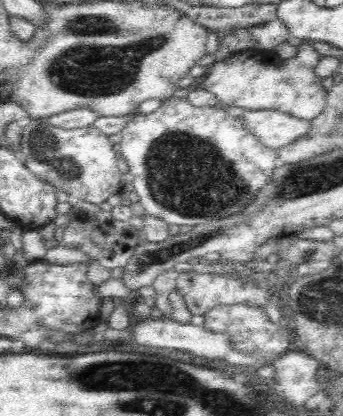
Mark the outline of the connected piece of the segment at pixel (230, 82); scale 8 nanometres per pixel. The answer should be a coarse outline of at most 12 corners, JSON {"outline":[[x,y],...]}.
{"outline":[[311,43],[275,64],[239,50],[198,86],[220,109],[314,120],[327,89]]}

